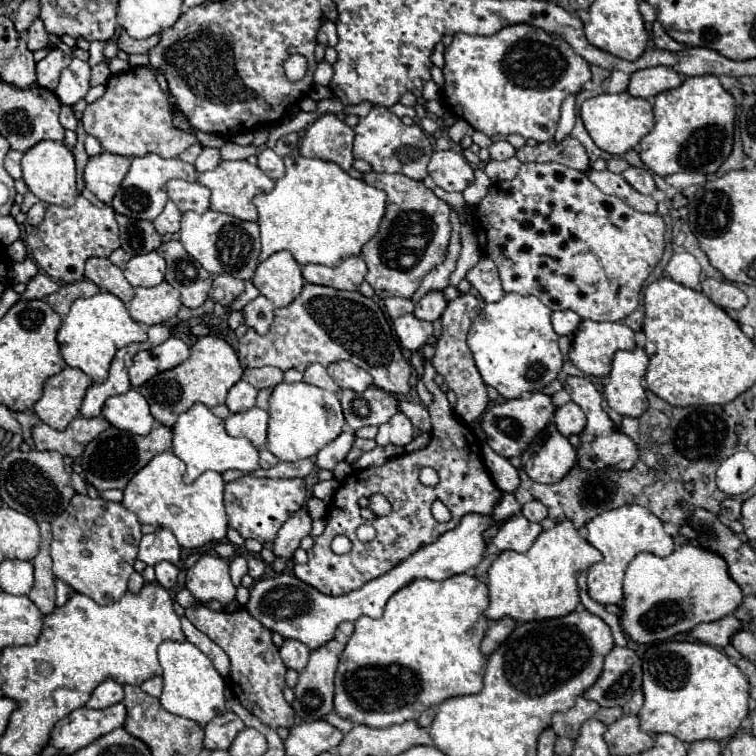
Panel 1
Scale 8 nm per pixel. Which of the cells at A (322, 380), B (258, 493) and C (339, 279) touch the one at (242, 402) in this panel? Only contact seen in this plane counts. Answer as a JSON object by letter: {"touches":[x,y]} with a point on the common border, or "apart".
{"A":"apart","B":"apart","C":"apart"}

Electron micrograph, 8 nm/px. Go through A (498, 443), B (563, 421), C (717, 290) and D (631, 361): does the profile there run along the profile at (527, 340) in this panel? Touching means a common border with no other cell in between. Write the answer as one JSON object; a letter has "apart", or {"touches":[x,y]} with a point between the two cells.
{"A":{"touches":[521,396]},"B":"apart","C":"apart","D":"apart"}

